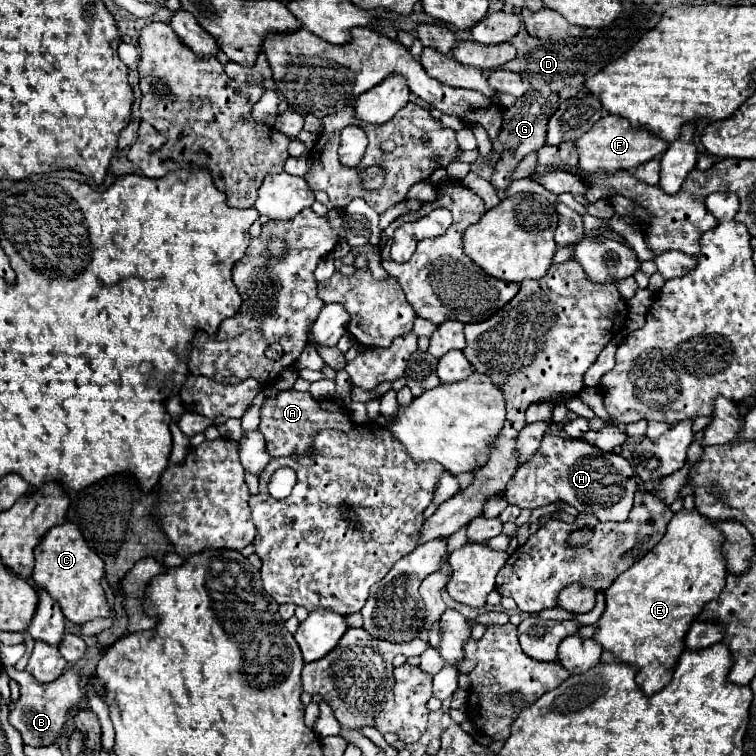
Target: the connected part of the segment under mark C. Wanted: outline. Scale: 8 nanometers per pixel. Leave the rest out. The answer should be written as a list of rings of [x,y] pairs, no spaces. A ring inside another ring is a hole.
[[[73,522],[51,528],[35,548],[33,582],[49,592],[49,596],[59,604],[63,616],[73,624],[85,624],[93,618],[111,616],[111,606],[101,586],[103,574],[103,560],[87,546],[81,530]]]

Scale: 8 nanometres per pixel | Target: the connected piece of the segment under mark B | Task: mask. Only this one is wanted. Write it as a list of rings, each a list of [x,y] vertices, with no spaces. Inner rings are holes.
[[[5,666],[5,674],[9,678],[13,678],[21,686],[21,698],[15,702],[13,712],[9,714],[9,722],[11,722],[13,728],[19,730],[19,734],[23,738],[23,744],[29,744],[29,746],[49,746],[49,744],[55,744],[55,740],[63,734],[63,726],[67,722],[67,716],[85,698],[85,684],[89,684],[99,696],[105,696],[105,686],[97,678],[97,674],[93,674],[85,682],[81,672],[75,670],[75,668],[67,668],[59,676],[59,680],[55,680],[51,684],[39,684],[29,672],[25,672],[25,670],[19,672],[15,666]]]

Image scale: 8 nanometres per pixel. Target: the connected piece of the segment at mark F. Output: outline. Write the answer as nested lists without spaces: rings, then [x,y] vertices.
[[[607,114],[599,118],[589,132],[577,138],[577,152],[579,152],[579,168],[585,172],[597,170],[633,170],[639,164],[649,162],[653,156],[663,154],[667,150],[667,142],[659,136],[651,134],[645,128],[633,128],[627,118]]]

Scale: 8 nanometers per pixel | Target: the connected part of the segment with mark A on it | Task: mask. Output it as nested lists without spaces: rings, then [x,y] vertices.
[[[285,390],[275,400],[267,400],[261,408],[261,432],[267,440],[267,452],[271,456],[291,456],[291,454],[309,454],[309,444],[313,436],[321,430],[351,428],[351,416],[337,400],[315,400],[309,392]]]

